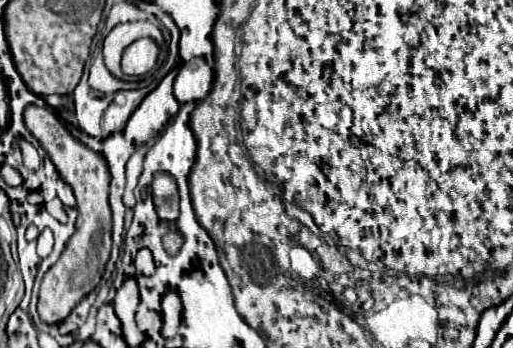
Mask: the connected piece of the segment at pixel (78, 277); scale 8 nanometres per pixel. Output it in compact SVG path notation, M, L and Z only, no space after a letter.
M27 106L23 112L23 122L27 130L39 140L43 150L49 154L61 180L65 180L73 188L77 210L79 210L79 220L81 220L73 236L65 244L65 250L59 256L59 260L43 276L41 288L39 288L39 302L37 302L39 318L47 324L59 324L69 316L69 312L79 304L79 300L87 296L99 284L103 270L105 270L105 262L109 260L111 208L107 204L107 196L109 196L111 176L109 176L105 158L99 152L93 152L91 148L81 144L77 138L73 138L53 110L39 108L39 106Z

